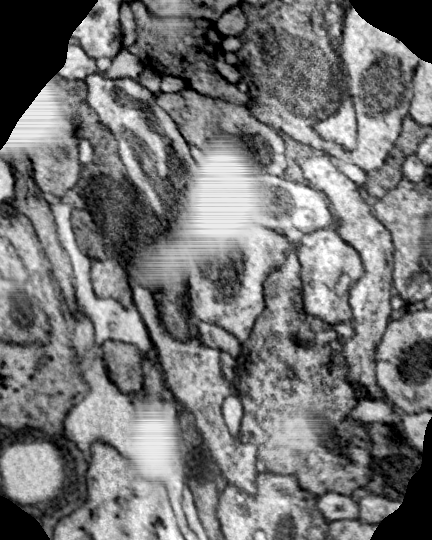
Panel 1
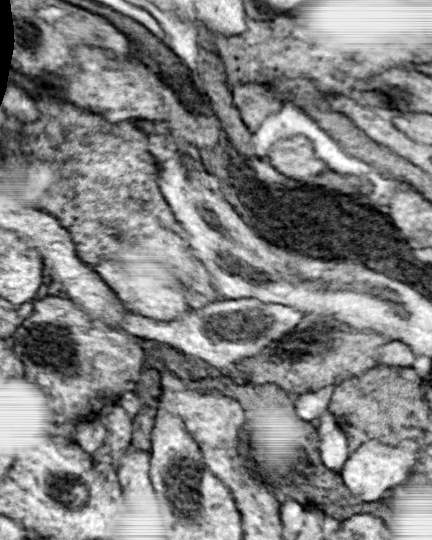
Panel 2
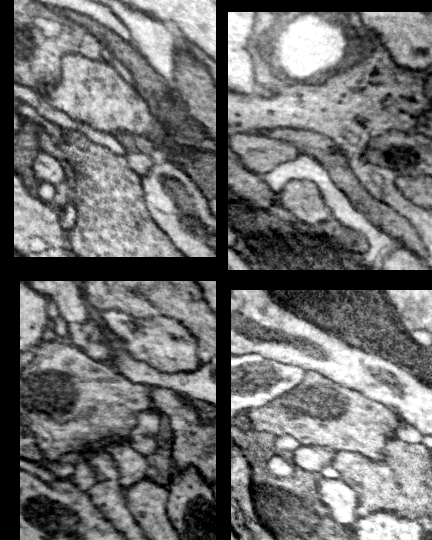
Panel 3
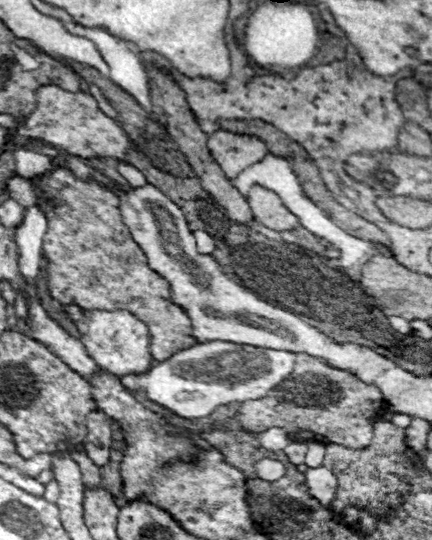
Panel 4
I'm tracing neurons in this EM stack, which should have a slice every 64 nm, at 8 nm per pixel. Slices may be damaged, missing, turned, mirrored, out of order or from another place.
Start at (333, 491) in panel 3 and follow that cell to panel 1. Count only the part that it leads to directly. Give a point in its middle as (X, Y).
(232, 22)

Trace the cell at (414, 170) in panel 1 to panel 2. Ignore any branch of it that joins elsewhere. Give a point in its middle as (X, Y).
(131, 403)

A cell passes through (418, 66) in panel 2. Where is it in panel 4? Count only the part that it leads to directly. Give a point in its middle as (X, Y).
(415, 140)

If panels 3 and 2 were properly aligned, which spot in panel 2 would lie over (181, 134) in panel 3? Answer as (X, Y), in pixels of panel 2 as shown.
(196, 111)

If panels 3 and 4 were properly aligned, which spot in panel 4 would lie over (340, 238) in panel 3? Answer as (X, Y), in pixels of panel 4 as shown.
(314, 248)

